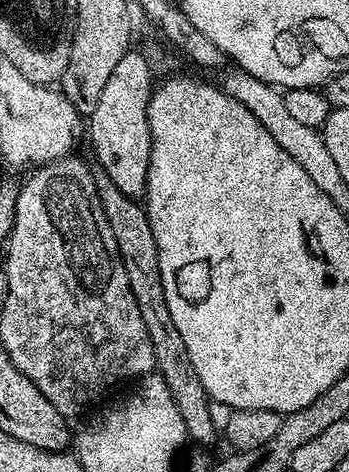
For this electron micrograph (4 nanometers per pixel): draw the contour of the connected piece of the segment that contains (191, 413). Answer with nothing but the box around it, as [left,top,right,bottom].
[94,172,218,444]

